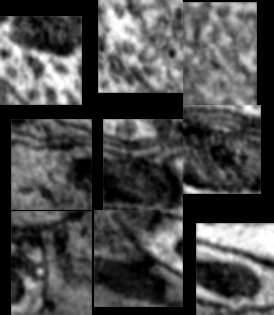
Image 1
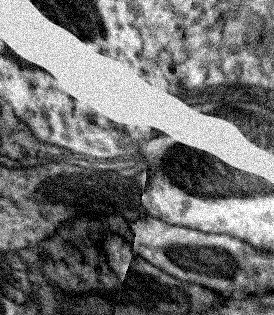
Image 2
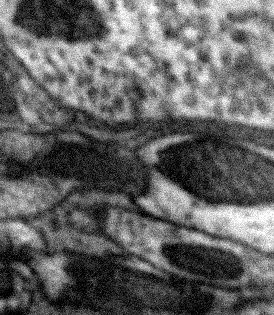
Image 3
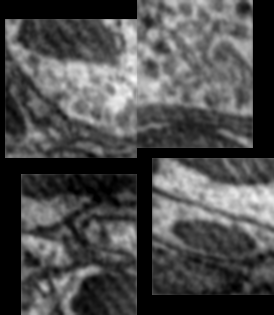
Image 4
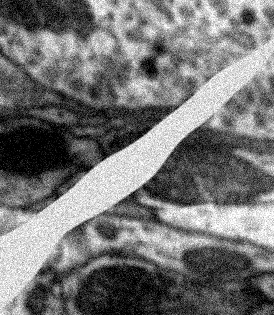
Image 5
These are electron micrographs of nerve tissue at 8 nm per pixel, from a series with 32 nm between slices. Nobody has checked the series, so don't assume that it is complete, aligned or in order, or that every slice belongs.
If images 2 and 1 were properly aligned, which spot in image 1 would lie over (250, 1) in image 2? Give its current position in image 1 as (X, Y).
(210, 50)

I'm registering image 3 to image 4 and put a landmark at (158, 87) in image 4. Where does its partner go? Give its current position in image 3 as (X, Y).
(179, 97)

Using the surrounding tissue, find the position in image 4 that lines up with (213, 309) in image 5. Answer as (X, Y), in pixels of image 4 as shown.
(207, 283)

